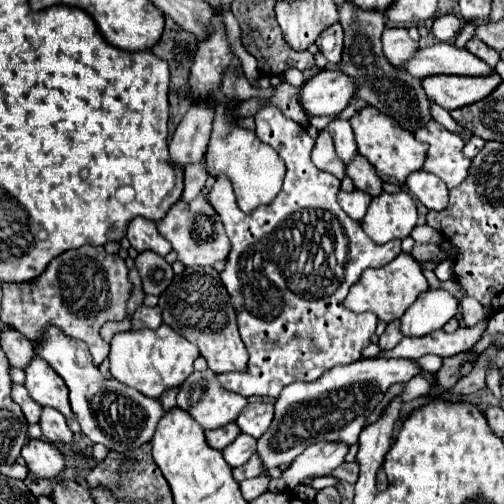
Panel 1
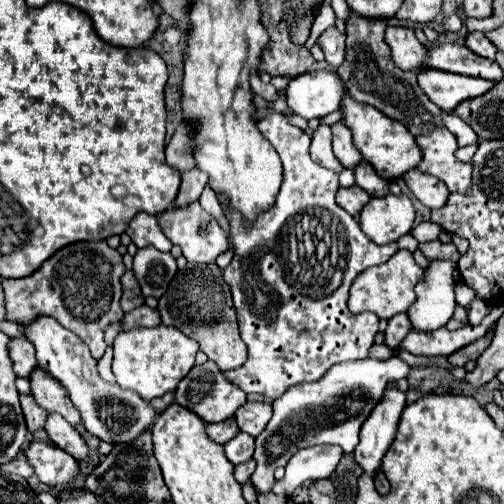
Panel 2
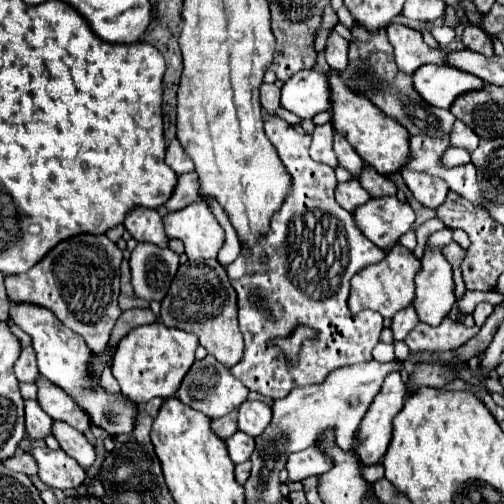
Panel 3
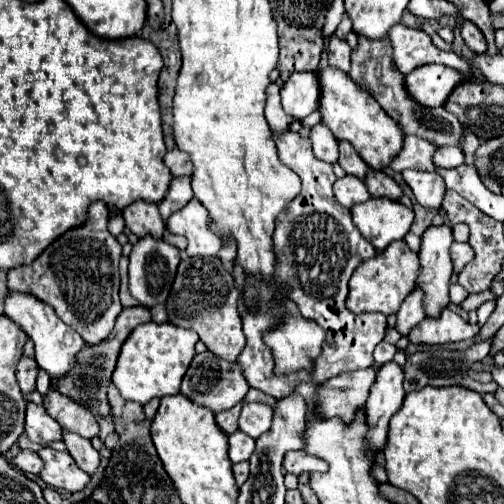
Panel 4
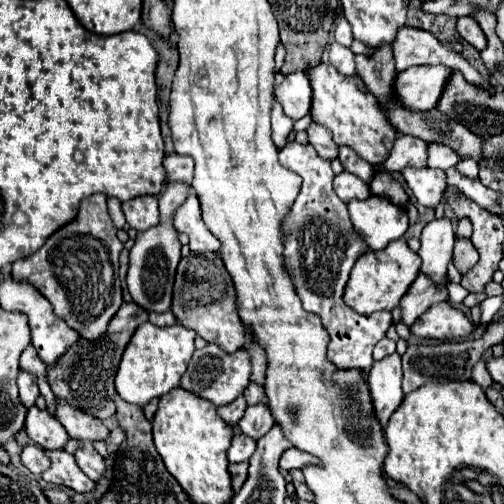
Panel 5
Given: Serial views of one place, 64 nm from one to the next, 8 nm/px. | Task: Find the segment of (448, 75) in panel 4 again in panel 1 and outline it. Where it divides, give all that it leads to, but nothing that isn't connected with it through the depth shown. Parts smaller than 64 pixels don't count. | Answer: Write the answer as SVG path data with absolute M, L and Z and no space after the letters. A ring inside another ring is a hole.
M496 72L492 76L428 76L422 80L422 88L450 112L486 98L500 82Z

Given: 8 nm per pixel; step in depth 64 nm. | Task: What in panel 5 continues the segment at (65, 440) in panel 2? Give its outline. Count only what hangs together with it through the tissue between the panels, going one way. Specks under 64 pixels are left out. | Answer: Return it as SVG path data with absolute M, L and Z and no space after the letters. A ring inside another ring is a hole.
M80 440L80 448L74 452L74 456L76 456L76 462L78 462L80 470L88 478L92 478L94 482L98 482L102 478L102 474L104 474L104 458L94 450L90 440L84 440L84 442Z

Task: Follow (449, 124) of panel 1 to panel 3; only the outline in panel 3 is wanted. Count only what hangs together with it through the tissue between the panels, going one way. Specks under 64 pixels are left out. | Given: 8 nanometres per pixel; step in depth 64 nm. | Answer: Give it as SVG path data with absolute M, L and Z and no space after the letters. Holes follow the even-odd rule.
M456 120L453 130L450 134L451 145L454 147L468 148L470 152L478 146L480 138L474 134L474 131L464 122Z

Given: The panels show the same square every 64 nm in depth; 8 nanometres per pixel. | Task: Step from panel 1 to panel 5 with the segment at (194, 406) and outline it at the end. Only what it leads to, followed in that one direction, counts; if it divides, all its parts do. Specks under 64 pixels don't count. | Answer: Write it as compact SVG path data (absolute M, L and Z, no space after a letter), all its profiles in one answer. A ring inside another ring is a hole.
M206 344L206 348L196 350L188 364L186 374L180 380L180 386L184 390L196 396L202 396L204 400L212 402L216 408L236 400L246 390L248 384L250 384L250 360L248 360L246 348L238 350L236 354L226 354L216 344Z

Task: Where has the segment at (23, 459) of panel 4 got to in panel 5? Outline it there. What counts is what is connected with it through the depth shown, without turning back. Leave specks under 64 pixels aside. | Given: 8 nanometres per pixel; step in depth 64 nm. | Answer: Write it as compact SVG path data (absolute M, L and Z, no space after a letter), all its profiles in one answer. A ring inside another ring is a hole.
M24 446L22 454L20 454L20 462L22 462L32 474L42 474L42 472L50 466L50 460L46 458L44 450L40 450L38 446Z

